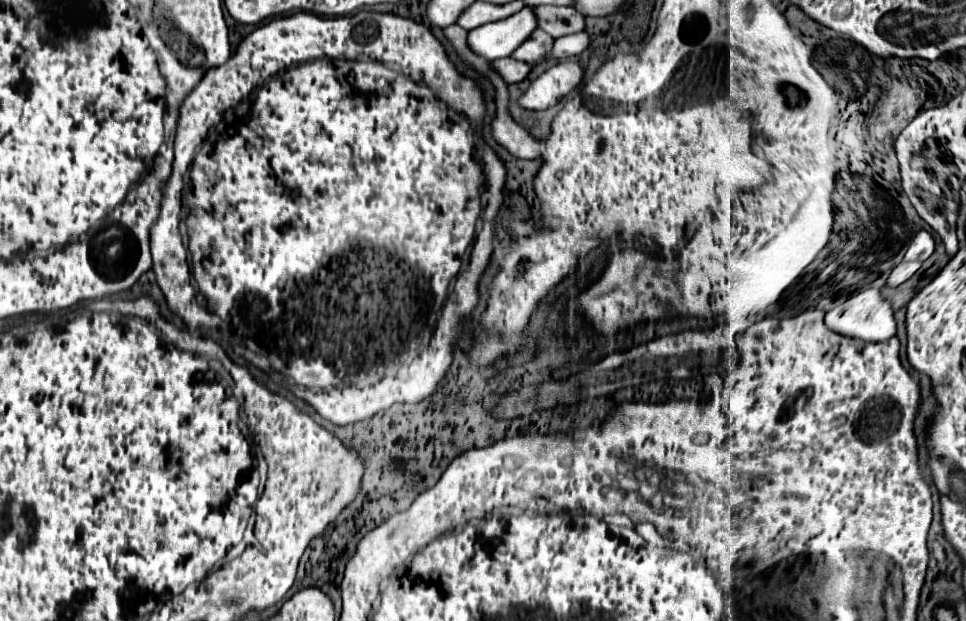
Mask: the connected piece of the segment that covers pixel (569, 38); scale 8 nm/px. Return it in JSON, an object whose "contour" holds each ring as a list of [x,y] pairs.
{"contour":[[[582,31],[582,33],[574,33],[574,35],[566,35],[566,37],[560,37],[556,39],[554,43],[554,49],[552,49],[552,55],[548,57],[556,57],[556,59],[568,59],[568,57],[574,57],[574,55],[580,55],[582,51],[588,49],[588,33]]]}

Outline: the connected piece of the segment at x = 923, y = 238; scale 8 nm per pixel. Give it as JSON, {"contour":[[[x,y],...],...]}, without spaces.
{"contour":[[[920,231],[912,239],[912,243],[910,243],[910,247],[908,247],[906,255],[904,255],[904,261],[924,261],[924,259],[928,259],[932,255],[932,251],[934,251],[932,235],[928,231]]]}

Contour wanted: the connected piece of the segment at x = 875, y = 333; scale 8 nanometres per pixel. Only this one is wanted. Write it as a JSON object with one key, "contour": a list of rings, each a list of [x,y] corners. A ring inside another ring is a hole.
{"contour":[[[866,289],[860,293],[848,295],[838,307],[834,307],[826,313],[826,325],[828,325],[828,329],[832,329],[844,337],[856,337],[860,341],[888,341],[890,337],[896,335],[894,311],[892,311],[890,303],[880,295],[878,289]]]}

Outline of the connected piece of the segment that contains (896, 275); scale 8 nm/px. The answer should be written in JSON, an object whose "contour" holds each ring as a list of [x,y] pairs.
{"contour":[[[900,263],[898,267],[892,269],[892,273],[890,273],[890,277],[888,277],[888,283],[890,283],[892,287],[898,287],[898,285],[902,285],[904,281],[908,281],[918,269],[920,269],[920,263]]]}

